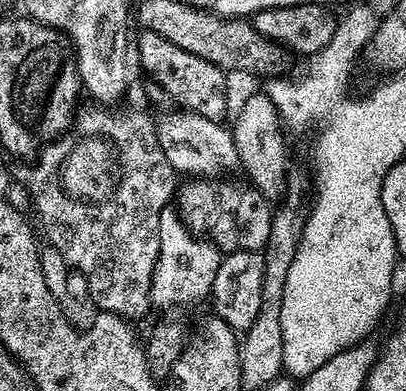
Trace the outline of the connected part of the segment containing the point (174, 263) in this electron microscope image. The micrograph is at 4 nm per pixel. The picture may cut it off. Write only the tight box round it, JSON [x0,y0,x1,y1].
[151,208,220,310]

